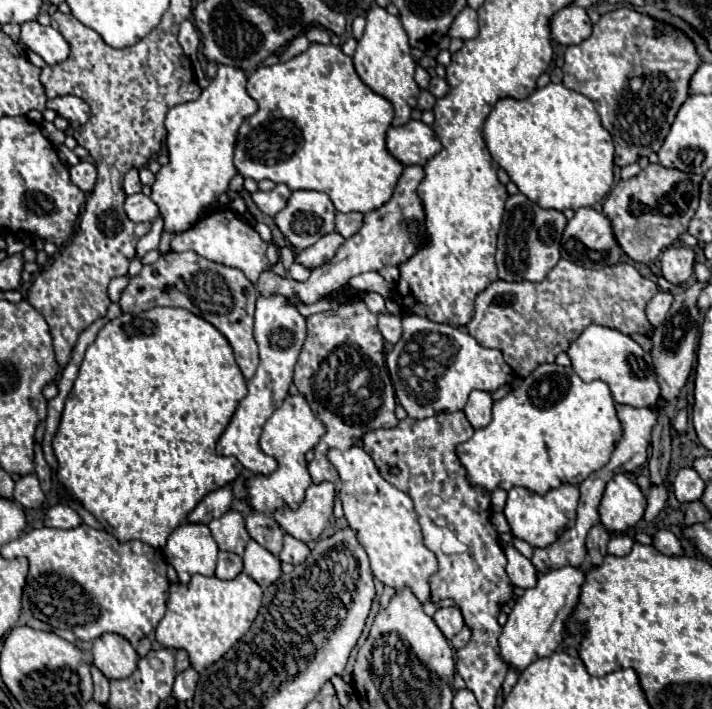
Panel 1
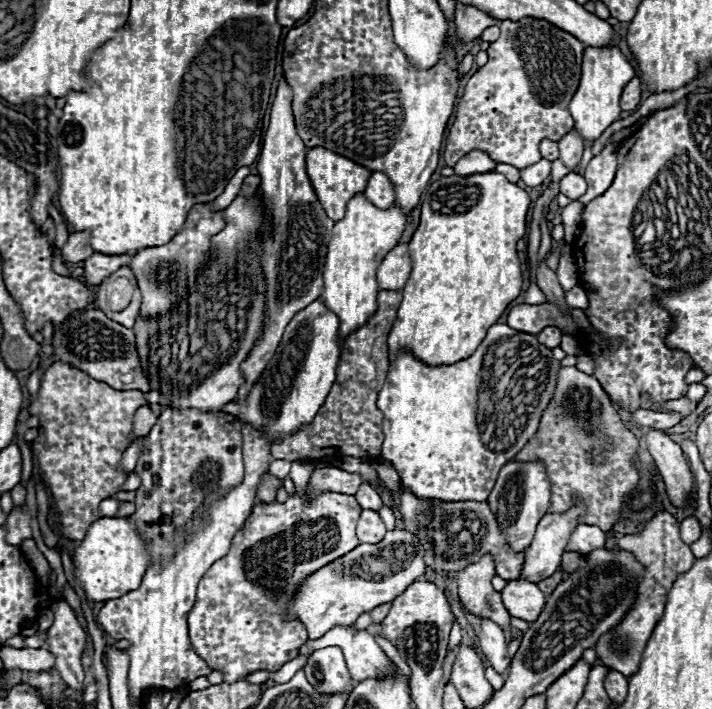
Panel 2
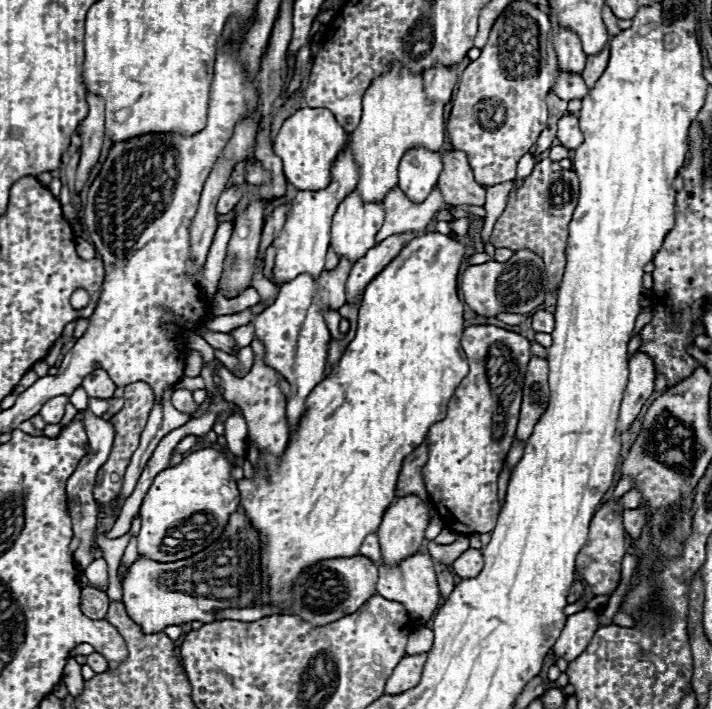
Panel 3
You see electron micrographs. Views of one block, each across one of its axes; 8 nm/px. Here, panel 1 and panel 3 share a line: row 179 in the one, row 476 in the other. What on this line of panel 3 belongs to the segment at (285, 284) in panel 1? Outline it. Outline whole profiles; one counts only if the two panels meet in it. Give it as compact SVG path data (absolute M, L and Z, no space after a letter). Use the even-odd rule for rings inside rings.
M424 440L412 454L406 456L402 464L402 472L398 476L398 486L396 486L396 496L406 496L406 494L416 494L420 498L426 498L426 488L424 488L424 478L422 478L422 468L428 460L428 440Z

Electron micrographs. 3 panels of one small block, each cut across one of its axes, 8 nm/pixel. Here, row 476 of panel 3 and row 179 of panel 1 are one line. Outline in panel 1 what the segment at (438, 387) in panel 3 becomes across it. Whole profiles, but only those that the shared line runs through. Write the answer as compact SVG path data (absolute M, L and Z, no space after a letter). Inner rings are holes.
M310 44L306 52L290 58L288 62L278 62L278 64L272 64L272 66L260 66L256 68L252 74L248 74L248 84L246 84L246 90L248 94L258 102L258 112L248 116L240 130L238 130L238 138L236 138L236 152L234 152L234 166L236 166L236 172L242 176L242 178L252 178L256 182L260 180L272 180L276 184L286 184L290 190L318 190L318 192L324 192L328 194L328 198L332 200L332 204L336 206L336 210L340 212L370 212L370 210L376 210L380 208L384 202L388 202L388 198L392 196L394 192L394 186L402 174L402 164L390 156L386 152L386 144L384 144L384 138L386 138L386 130L390 128L392 124L392 118L394 118L394 108L392 104L372 92L362 80L360 76L356 74L354 70L354 64L352 64L352 58L346 56L338 46L332 46L332 44Z

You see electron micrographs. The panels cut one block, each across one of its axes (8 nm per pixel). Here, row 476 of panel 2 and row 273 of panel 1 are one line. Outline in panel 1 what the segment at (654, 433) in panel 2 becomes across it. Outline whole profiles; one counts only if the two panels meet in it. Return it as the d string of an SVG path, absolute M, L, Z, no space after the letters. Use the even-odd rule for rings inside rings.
M674 244L662 252L660 258L662 276L672 284L684 284L692 276L694 268L694 250L688 246Z

